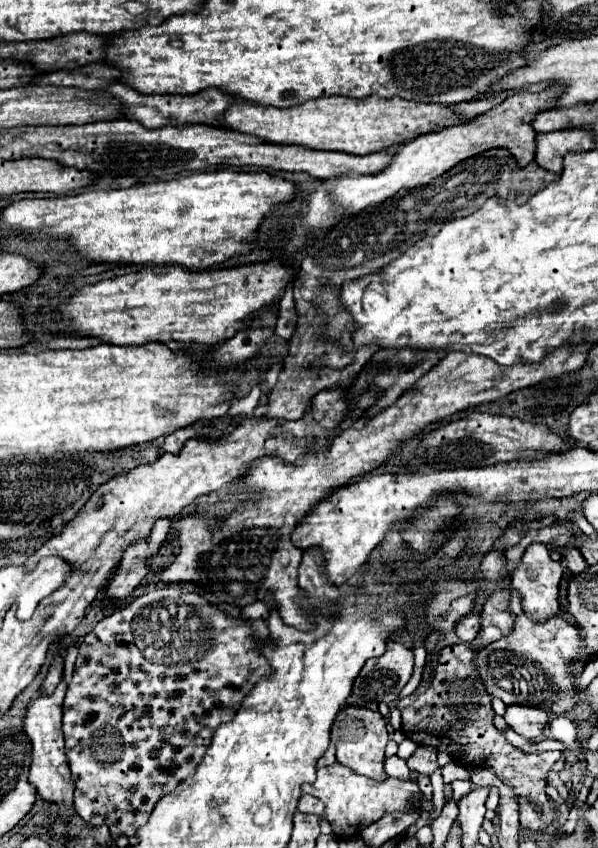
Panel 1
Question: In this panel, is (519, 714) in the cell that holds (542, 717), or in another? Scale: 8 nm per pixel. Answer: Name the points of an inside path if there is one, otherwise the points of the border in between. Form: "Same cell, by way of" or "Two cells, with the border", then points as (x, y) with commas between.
Same cell, by way of (531, 714)

